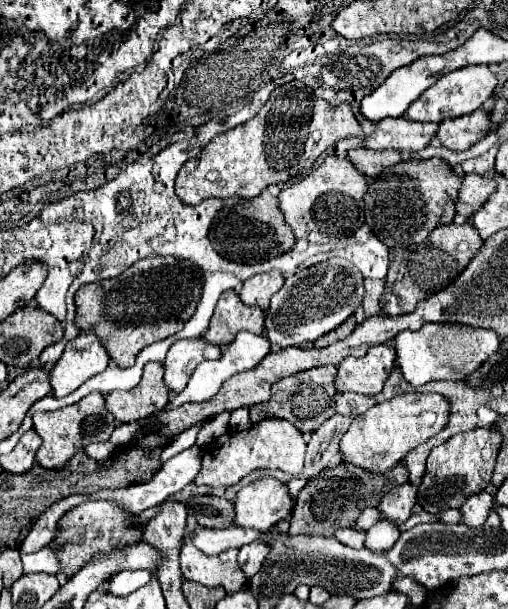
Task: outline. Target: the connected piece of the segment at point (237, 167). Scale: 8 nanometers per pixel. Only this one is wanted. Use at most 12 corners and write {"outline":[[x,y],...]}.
{"outline":[[301,80],[183,164],[175,194],[253,200],[361,136]]}

